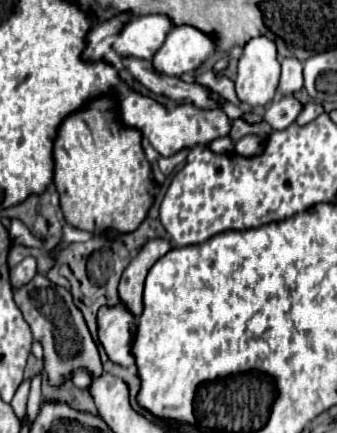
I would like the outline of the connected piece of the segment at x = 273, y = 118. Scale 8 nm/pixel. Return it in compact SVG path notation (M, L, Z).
M282 96L278 102L272 102L266 108L264 120L272 126L272 130L286 130L290 124L296 122L302 106L304 104L296 96Z

